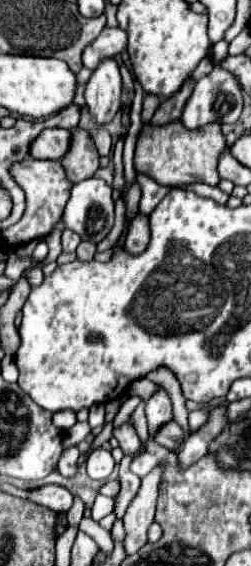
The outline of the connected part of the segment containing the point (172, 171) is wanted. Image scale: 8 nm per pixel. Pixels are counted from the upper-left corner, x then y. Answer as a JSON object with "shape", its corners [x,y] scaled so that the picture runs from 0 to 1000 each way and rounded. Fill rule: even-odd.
{"shape":[[[693,212],[661,223],[606,223],[574,219],[550,251],[542,251],[542,276],[534,276],[534,293],[550,304],[590,307],[645,329],[717,329],[717,325],[757,325],[757,322],[813,322],[837,329],[861,329],[876,311],[861,304],[869,276],[900,258],[876,219],[837,216],[789,230],[749,230],[725,223],[717,212]]]}

